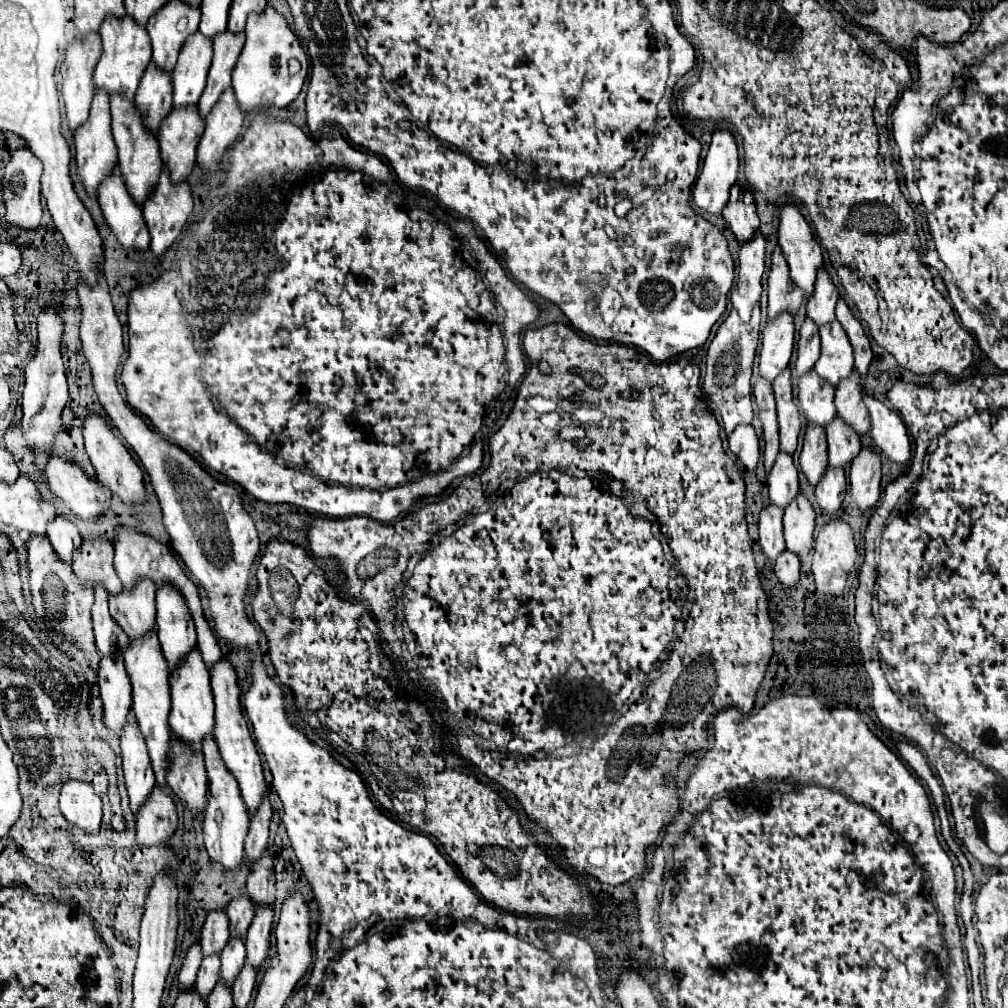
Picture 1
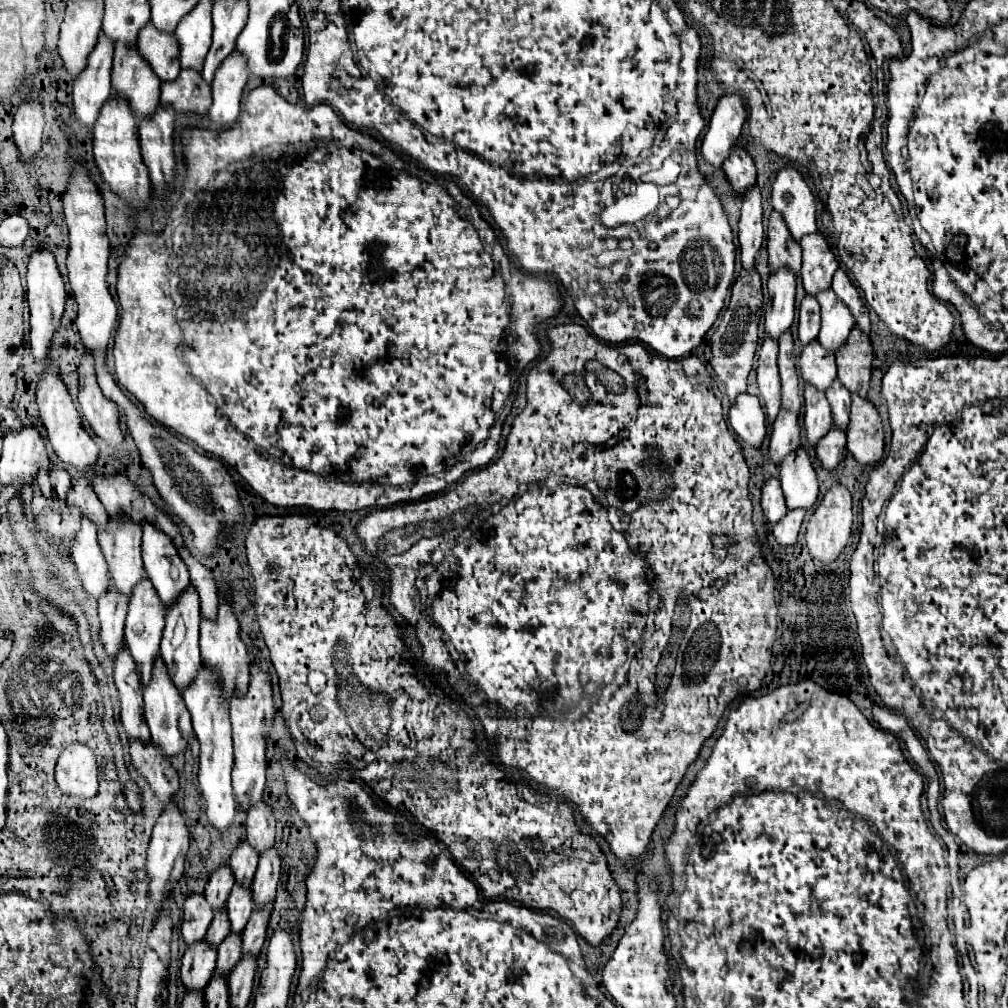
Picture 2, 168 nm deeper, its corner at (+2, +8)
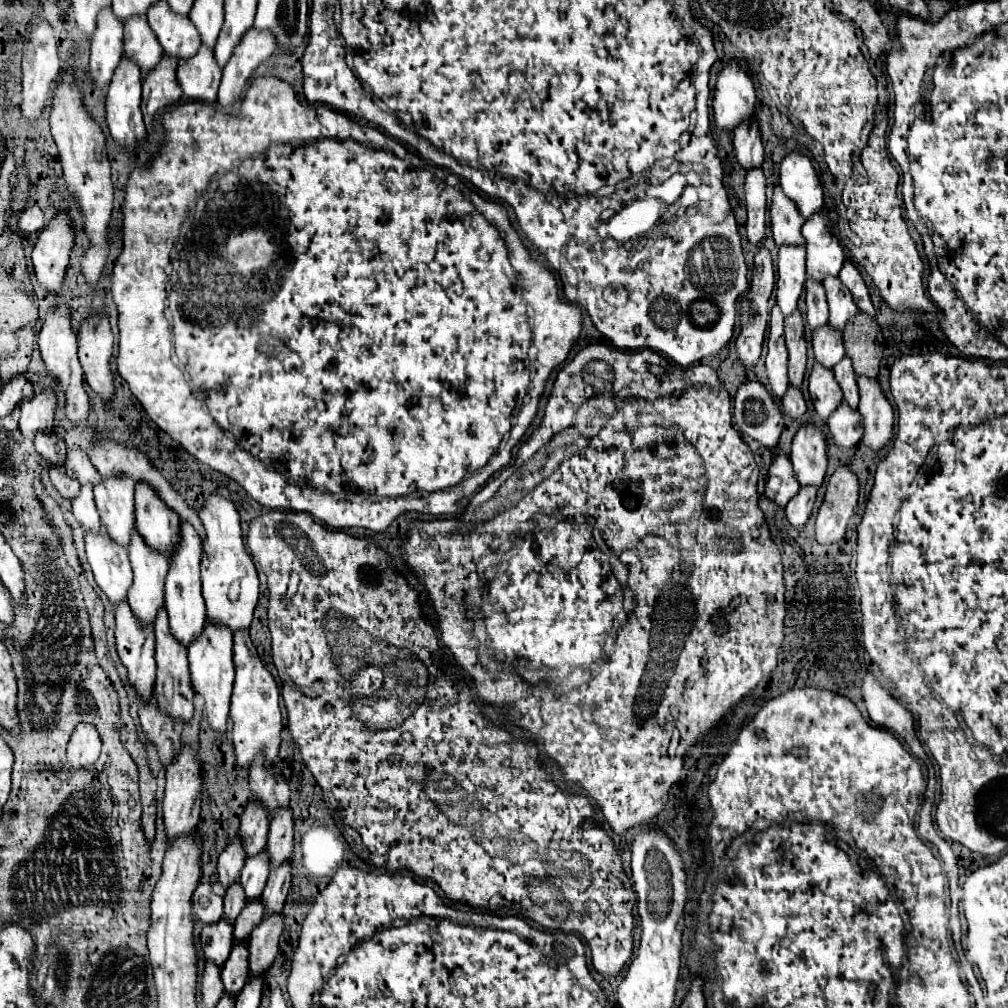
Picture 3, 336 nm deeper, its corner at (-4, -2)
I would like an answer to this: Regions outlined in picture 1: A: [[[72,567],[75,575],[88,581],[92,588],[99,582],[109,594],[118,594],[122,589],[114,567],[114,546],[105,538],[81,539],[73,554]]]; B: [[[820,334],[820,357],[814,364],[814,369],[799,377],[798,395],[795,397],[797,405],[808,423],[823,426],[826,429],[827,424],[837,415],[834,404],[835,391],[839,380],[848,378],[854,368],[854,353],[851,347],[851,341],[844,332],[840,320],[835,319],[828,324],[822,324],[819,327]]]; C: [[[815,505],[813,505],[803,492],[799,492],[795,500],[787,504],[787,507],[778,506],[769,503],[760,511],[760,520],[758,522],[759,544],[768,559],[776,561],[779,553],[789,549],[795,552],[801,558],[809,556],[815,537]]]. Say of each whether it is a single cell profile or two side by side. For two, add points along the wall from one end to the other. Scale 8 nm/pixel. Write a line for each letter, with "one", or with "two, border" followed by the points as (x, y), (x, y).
A: one
B: two, border (813, 369), (824, 378), (835, 387)
C: two, border (784, 507), (781, 523), (786, 548)

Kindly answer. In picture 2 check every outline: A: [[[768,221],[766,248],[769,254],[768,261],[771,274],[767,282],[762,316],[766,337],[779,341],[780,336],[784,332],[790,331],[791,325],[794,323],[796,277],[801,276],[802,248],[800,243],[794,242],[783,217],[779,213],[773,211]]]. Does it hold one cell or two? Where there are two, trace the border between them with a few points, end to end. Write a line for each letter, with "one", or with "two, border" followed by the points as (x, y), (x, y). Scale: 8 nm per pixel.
A: two, border (770, 275), (785, 267), (796, 276)

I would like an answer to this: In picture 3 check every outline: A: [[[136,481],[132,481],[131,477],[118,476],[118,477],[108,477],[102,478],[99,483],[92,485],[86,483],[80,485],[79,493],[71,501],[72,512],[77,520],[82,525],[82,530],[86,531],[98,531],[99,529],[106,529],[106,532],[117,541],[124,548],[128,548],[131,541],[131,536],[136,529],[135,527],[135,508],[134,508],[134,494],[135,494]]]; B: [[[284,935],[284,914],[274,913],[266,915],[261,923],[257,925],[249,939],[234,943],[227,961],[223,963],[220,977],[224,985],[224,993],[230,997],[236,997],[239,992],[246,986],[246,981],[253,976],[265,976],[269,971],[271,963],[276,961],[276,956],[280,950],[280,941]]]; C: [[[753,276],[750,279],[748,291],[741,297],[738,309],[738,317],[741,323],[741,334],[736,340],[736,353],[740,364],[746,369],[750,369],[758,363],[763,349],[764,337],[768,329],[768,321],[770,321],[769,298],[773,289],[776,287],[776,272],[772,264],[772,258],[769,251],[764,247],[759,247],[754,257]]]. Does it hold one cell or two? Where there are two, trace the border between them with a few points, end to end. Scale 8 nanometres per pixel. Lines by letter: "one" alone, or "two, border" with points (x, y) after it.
A: two, border (93, 485), (93, 500), (103, 527)
B: two, border (247, 940), (247, 970), (249, 976)
C: one

